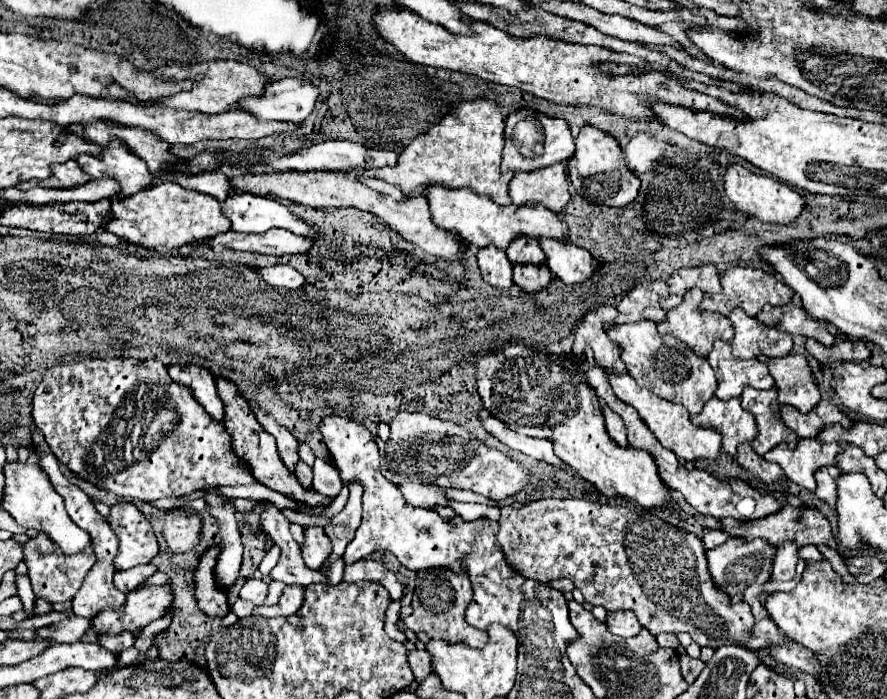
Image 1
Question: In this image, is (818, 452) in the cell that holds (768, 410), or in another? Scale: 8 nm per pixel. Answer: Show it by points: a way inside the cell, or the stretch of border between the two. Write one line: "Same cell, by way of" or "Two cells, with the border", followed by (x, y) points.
Two cells, with the border (763, 456), (784, 442), (790, 448), (795, 448), (800, 438)

